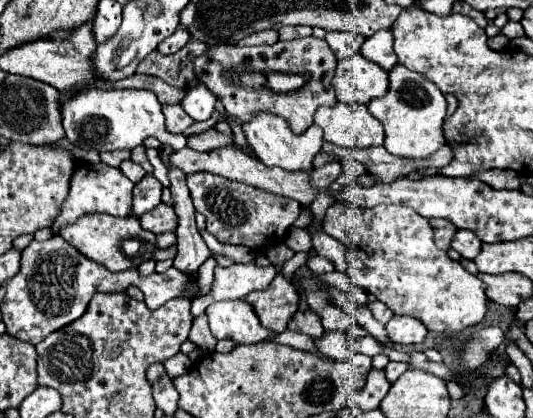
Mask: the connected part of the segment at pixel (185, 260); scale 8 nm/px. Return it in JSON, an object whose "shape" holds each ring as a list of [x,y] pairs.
{"shape":[[[169,166],[169,180],[171,180],[169,190],[173,196],[173,208],[179,216],[179,226],[175,230],[179,252],[177,258],[173,260],[173,266],[179,270],[197,272],[197,268],[211,256],[211,250],[207,248],[205,240],[201,238],[195,226],[195,208],[189,196],[185,172],[181,172],[175,166]]]}

